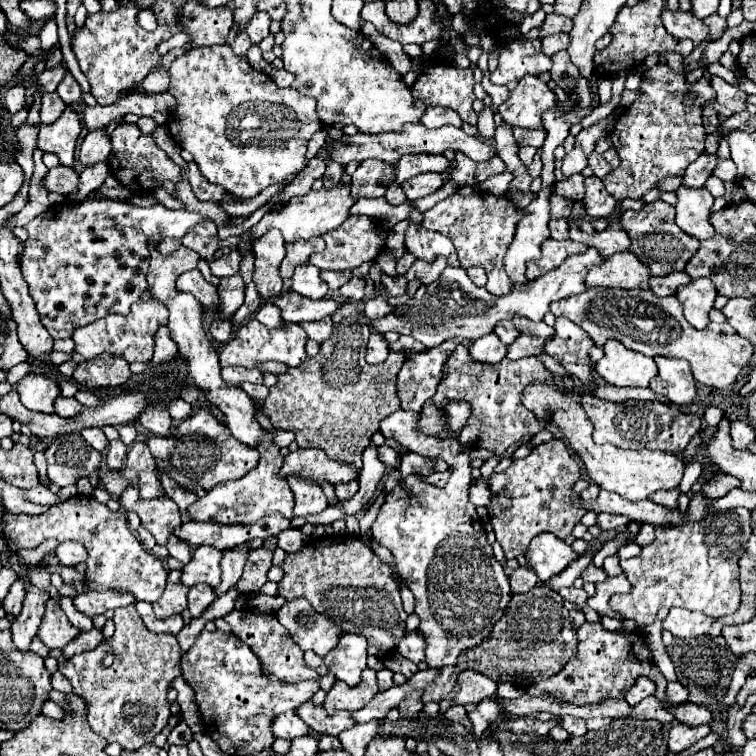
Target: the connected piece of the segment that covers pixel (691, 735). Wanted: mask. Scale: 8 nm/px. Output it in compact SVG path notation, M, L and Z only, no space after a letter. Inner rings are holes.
M676 721L670 729L668 729L668 751L670 753L680 753L688 747L692 747L696 741L700 741L702 737L706 737L710 733L708 725L700 725L700 727L688 727L680 721Z

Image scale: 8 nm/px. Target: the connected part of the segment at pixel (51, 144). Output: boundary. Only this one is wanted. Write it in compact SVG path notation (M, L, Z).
M68 107L62 117L52 125L42 125L38 133L38 149L58 155L60 163L66 167L74 165L74 147L82 131L78 115Z

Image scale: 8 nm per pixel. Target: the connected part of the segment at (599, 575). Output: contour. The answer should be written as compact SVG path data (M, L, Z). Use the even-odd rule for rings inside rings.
M590 565L590 569L584 569L584 573L580 575L584 581L590 581L590 583L600 583L600 581L604 581L608 575L606 575L606 571L604 569L600 569L600 567L596 567L596 565Z

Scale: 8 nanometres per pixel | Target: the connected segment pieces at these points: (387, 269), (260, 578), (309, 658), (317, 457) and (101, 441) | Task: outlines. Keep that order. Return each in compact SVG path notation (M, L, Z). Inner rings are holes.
M384 251L376 257L376 263L380 265L380 269L386 273L386 275L398 275L396 273L396 259L392 257L390 251Z
M264 539L260 549L252 549L248 563L244 567L244 575L238 581L240 593L254 593L266 583L266 573L272 567L272 551L276 549L276 539Z
M312 651L304 653L304 661L306 661L306 665L308 665L310 669L314 669L318 675L326 675L326 673L328 673L328 667L324 665L324 661L322 661L316 653L312 653Z
M298 449L284 459L280 475L282 477L302 475L314 481L326 479L332 485L336 485L336 483L348 483L348 481L358 479L358 469L348 463L332 461L320 449Z
M96 427L82 429L80 435L82 435L96 451L104 451L104 449L108 447L108 439L106 439L106 435L102 433L102 429L96 429Z

